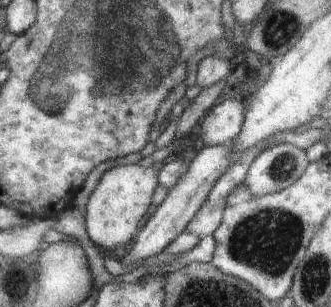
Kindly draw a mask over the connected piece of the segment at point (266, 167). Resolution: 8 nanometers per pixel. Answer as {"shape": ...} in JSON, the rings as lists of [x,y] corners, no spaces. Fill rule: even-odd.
{"shape":[[[275,144],[263,150],[249,166],[244,188],[260,196],[293,185],[310,164],[306,150],[291,144]]]}

